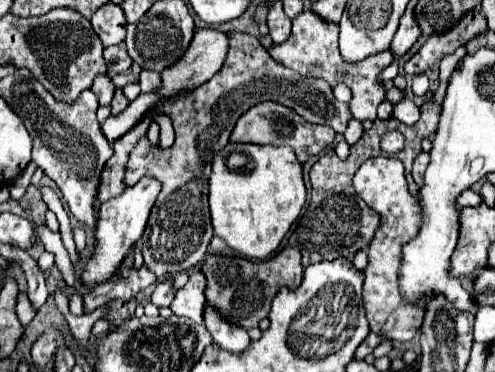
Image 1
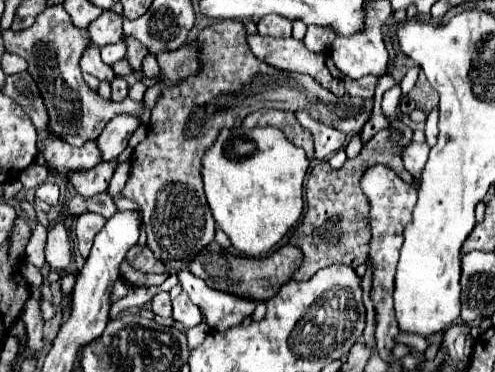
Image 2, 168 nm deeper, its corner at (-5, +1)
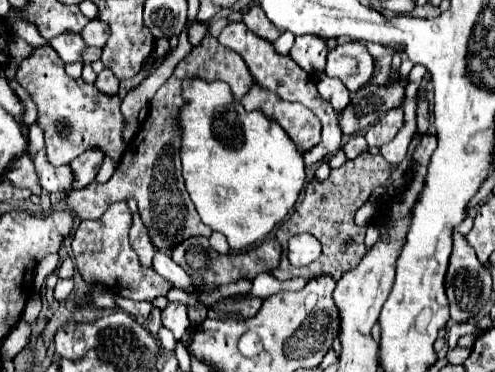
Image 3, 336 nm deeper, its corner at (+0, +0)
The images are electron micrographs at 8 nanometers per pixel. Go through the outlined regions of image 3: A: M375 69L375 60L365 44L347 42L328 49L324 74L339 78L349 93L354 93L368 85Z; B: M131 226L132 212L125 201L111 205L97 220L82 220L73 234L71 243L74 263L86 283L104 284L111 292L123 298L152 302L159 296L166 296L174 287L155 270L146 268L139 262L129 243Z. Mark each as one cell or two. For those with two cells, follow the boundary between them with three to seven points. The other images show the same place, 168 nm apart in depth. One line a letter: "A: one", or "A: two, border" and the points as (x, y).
A: one
B: one

